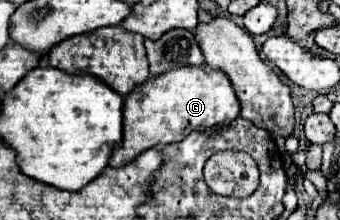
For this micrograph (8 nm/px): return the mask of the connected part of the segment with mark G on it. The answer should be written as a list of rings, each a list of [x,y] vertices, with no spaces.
[[[184,66],[178,70],[168,70],[148,80],[146,84],[136,86],[124,100],[124,138],[122,144],[112,152],[108,166],[124,166],[144,150],[178,142],[192,130],[226,126],[240,112],[238,98],[226,74],[204,66]]]

